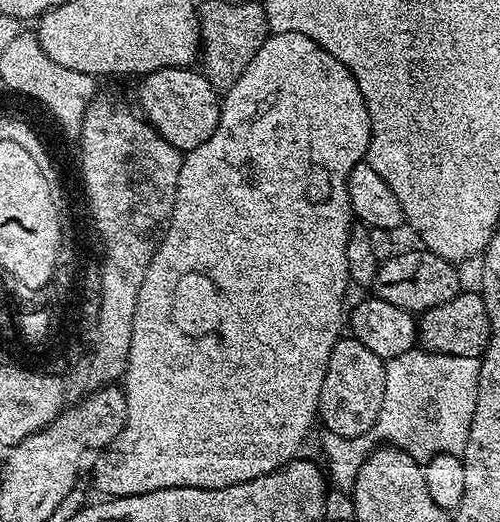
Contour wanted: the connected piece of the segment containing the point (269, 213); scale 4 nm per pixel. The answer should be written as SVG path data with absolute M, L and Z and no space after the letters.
M270 33L256 55L252 55L248 67L244 67L240 79L225 90L221 102L220 123L216 123L216 131L212 131L212 136L204 139L200 147L189 150L182 158L174 209L161 234L162 241L160 237L152 259L142 271L142 282L134 304L126 371L120 377L120 388L126 398L126 424L112 443L95 456L98 458L94 461L94 485L107 498L144 495L148 491L168 487L232 487L236 483L260 479L295 460L299 456L298 448L305 443L314 421L316 425L320 387L324 387L328 355L332 355L332 347L344 329L342 304L346 301L346 288L352 285L348 275L348 239L352 228L348 175L356 163L363 161L363 150L278 149L278 132L283 129L286 133L294 133L299 129L310 145L365 142L368 137L368 107L364 103L364 95L360 95L356 79L336 55L324 51L324 47L308 39L308 35Z

